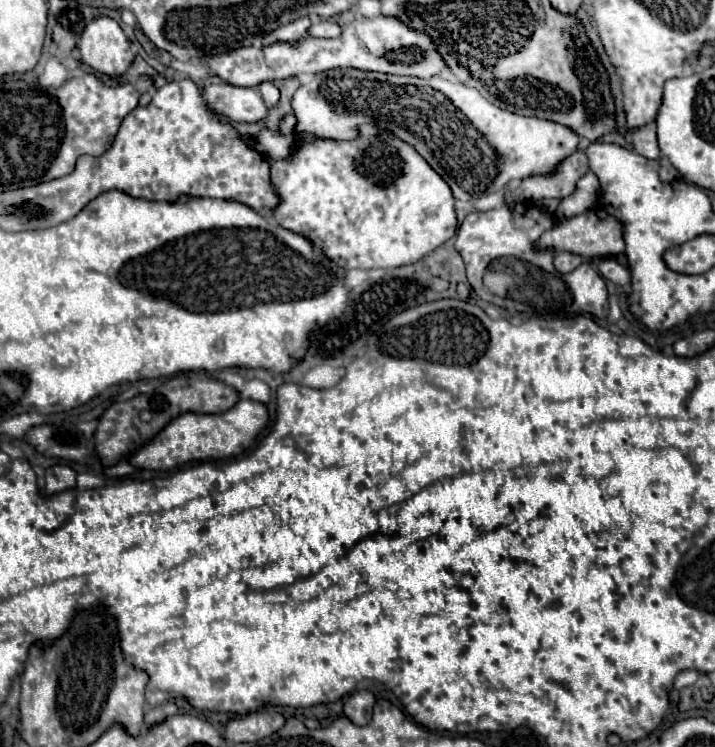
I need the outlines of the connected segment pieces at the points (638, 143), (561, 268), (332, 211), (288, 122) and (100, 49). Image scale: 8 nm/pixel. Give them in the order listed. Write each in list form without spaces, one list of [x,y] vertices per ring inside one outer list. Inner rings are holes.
[[[655,122],[649,126],[643,126],[639,130],[627,130],[627,134],[633,138],[633,148],[645,156],[645,158],[659,158],[659,146],[657,146],[657,134],[655,134]]]
[[[557,252],[557,254],[555,254],[555,258],[553,258],[555,270],[557,270],[557,272],[561,272],[561,274],[573,272],[581,262],[583,262],[583,258],[581,258],[581,256],[577,256],[577,254],[569,254],[569,252]]]
[[[361,126],[361,138],[357,138],[353,142],[339,142],[339,140],[321,138],[321,140],[313,140],[313,142],[295,146],[287,160],[271,162],[271,178],[275,182],[277,192],[283,198],[281,206],[277,206],[277,210],[275,210],[275,220],[279,222],[279,226],[305,236],[321,254],[325,254],[329,260],[337,262],[345,270],[349,270],[349,268],[361,268],[361,270],[397,268],[397,266],[415,264],[421,258],[425,258],[429,252],[439,248],[443,242],[453,238],[453,234],[457,230],[457,216],[455,216],[455,208],[453,208],[455,198],[453,198],[447,182],[413,150],[413,146],[409,146],[409,144],[401,142],[399,138],[393,138],[393,134],[385,134],[385,130],[377,130],[373,126]]]
[[[287,114],[281,118],[279,122],[279,132],[281,136],[291,136],[295,132],[295,126],[297,126],[297,118],[293,114]]]
[[[105,16],[89,22],[85,34],[81,34],[79,52],[87,66],[109,78],[125,74],[135,58],[121,26]]]

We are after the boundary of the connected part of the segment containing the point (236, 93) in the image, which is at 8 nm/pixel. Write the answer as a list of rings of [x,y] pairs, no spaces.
[[[209,84],[203,90],[211,110],[227,116],[233,122],[259,122],[267,118],[267,108],[255,88],[231,84]]]

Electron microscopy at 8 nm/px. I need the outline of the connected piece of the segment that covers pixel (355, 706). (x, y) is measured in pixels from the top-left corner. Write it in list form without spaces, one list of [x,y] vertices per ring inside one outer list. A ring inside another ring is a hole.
[[[357,690],[343,704],[343,712],[355,726],[365,726],[371,718],[373,706],[375,706],[375,696],[369,690]]]

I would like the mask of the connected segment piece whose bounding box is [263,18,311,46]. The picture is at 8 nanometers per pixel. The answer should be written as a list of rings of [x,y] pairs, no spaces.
[[[299,18],[297,22],[291,22],[287,26],[277,28],[277,30],[273,30],[273,34],[267,34],[263,38],[263,46],[275,44],[275,42],[299,42],[299,40],[307,38],[309,26],[311,26],[309,18]]]

